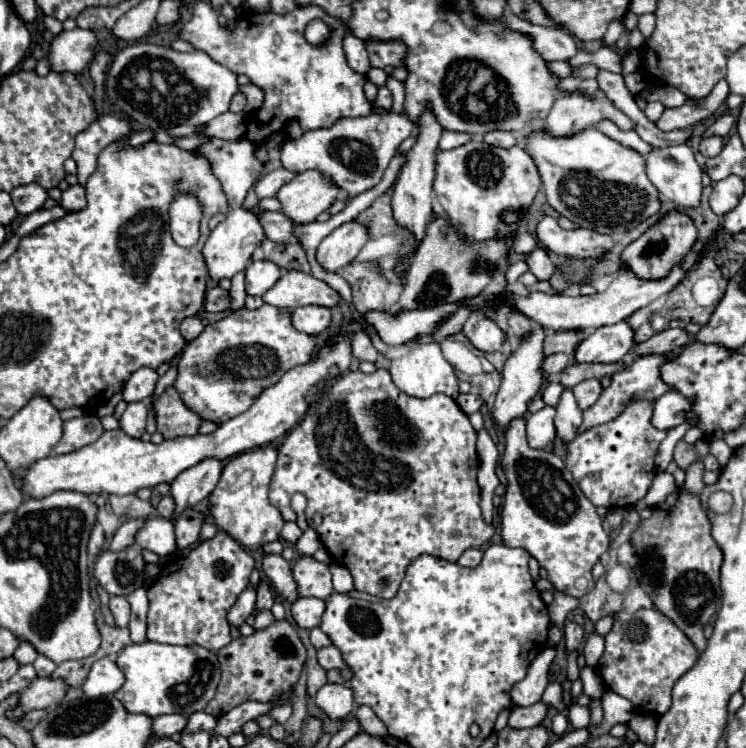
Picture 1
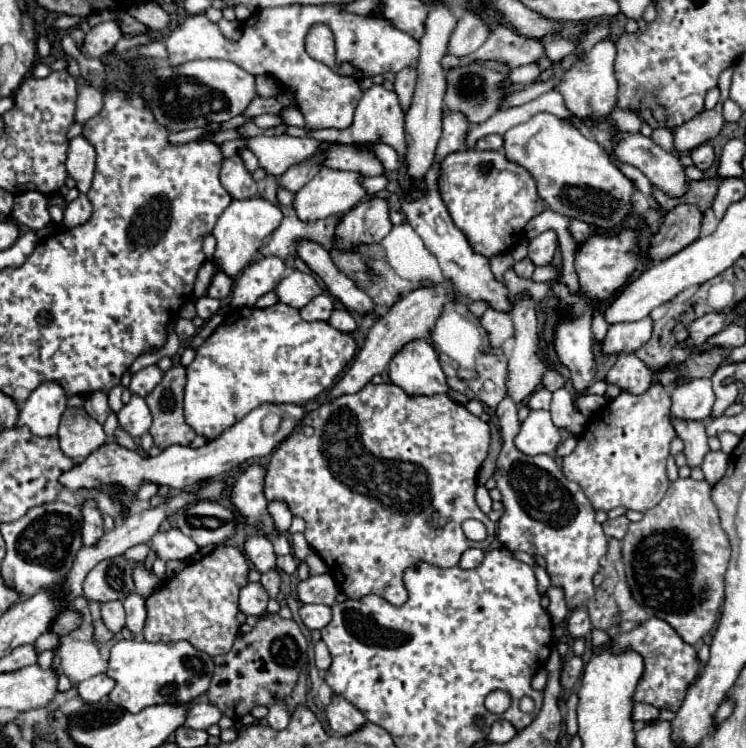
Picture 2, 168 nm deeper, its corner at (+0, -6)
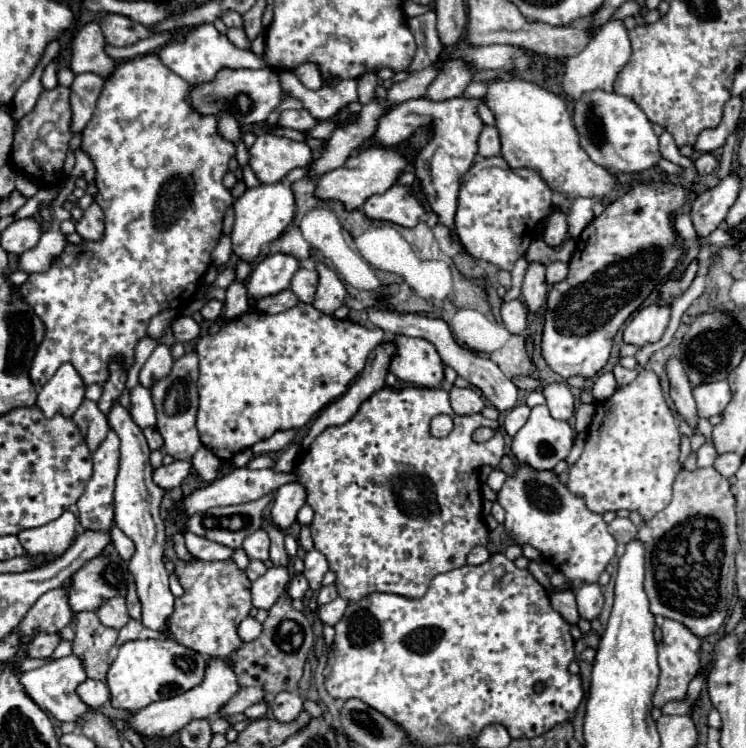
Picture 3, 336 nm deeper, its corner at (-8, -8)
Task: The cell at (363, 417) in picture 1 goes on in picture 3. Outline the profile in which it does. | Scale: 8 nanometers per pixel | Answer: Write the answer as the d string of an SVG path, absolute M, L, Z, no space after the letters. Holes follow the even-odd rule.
M384 387L376 393L372 393L358 409L358 413L346 421L344 425L336 425L336 427L328 427L324 429L308 447L308 451L300 457L300 461L296 463L296 467L292 469L292 475L296 475L296 481L306 489L308 497L306 503L314 509L314 521L310 525L312 529L312 539L314 539L314 549L324 553L330 569L336 573L336 585L338 585L338 593L342 599L346 601L360 601L362 597L366 597L368 593L392 593L392 595L400 595L400 597L408 597L408 599L420 599L430 581L434 579L434 575L438 573L446 573L452 569L458 569L462 565L466 565L466 557L468 553L476 547L476 545L488 545L490 535L488 535L488 527L482 521L482 491L480 491L480 469L484 465L496 467L504 455L504 437L498 431L498 421L490 421L486 417L482 417L480 413L474 415L456 415L450 407L448 401L448 391L444 389L426 389L426 387L404 387L404 389L390 389ZM436 415L450 415L454 421L454 429L448 437L436 439L430 435L430 421ZM480 427L490 427L496 429L496 435L484 443L474 441L474 431Z

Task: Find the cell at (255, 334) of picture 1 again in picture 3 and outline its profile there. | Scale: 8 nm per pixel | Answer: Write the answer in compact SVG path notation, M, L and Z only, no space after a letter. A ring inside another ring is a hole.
M298 303L278 315L262 311L246 311L226 323L216 335L204 335L198 341L200 379L198 379L198 419L196 427L200 441L222 461L230 461L242 449L266 439L276 429L300 429L322 407L338 399L350 381L364 369L370 351L384 341L382 329L368 329L352 321L340 321L330 315L320 315L312 305Z

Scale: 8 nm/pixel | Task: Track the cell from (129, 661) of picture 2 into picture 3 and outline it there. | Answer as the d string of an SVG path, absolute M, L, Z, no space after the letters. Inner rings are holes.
M146 639L146 641L126 641L118 649L118 657L110 665L108 671L108 687L110 687L110 701L116 709L124 711L138 711L154 701L170 699L180 693L190 691L192 687L200 685L206 671L206 659L184 647L172 639Z

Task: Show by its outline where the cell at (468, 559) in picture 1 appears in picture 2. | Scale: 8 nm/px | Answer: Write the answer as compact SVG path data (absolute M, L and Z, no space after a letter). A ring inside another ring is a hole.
M466 549L462 553L462 559L460 559L460 567L462 569L474 569L482 563L484 559L484 551L482 549Z

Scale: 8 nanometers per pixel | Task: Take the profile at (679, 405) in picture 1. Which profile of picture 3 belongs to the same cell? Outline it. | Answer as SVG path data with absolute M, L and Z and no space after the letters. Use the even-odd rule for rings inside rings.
M726 381L696 385L692 393L698 405L698 417L706 417L706 419L722 413L730 401L730 387Z

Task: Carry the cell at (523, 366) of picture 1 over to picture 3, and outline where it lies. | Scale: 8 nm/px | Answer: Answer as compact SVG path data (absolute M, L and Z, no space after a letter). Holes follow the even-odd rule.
M530 263L524 283L522 283L522 303L530 313L540 311L540 307L546 303L548 297L548 285L544 279L546 267L540 263Z

